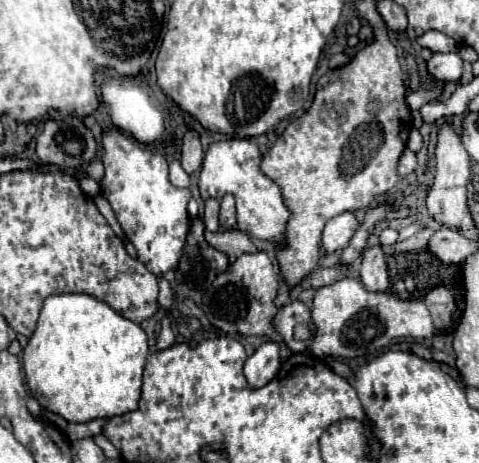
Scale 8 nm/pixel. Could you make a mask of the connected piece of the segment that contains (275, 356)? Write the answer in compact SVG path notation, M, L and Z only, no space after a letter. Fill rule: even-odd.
M265 341L247 359L245 377L251 387L263 387L275 377L275 373L281 367L279 351L281 351L281 345L277 341Z

